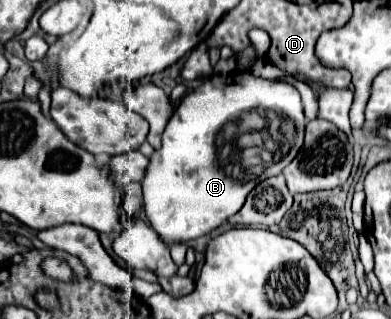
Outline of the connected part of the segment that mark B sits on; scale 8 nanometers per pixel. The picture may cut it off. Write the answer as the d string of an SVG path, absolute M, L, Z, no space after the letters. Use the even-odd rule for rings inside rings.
M249 71L206 77L197 89L179 101L169 125L165 125L161 149L155 149L149 157L149 169L145 169L143 177L143 201L151 227L169 245L183 243L217 229L241 209L245 197L259 181L279 175L283 167L293 161L304 144L306 124L299 91L287 81L261 79Z

